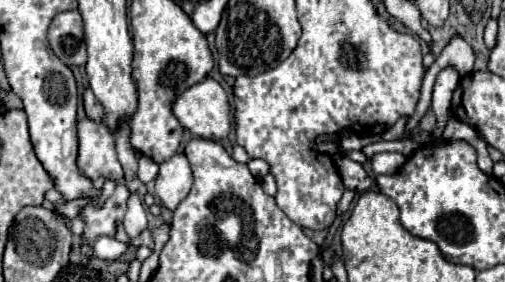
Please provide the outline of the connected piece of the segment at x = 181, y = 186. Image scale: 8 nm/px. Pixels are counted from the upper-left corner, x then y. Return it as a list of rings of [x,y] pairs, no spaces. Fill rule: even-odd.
[[[175,154],[171,160],[159,164],[155,194],[163,208],[175,210],[187,198],[191,184],[193,184],[193,176],[185,154]]]

